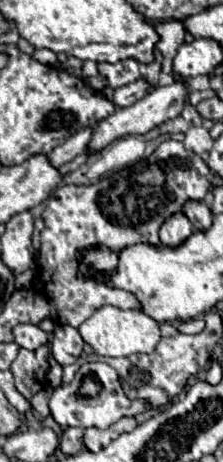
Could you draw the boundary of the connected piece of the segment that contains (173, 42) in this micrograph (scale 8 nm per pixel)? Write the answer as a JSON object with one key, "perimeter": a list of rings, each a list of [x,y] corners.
{"perimeter":[[[163,21],[163,23],[155,23],[153,29],[159,33],[159,41],[157,41],[157,49],[163,55],[163,71],[173,75],[173,79],[177,81],[187,81],[185,77],[179,77],[173,73],[171,63],[173,57],[177,53],[177,49],[183,45],[183,37],[185,37],[185,27],[179,21]]]}

